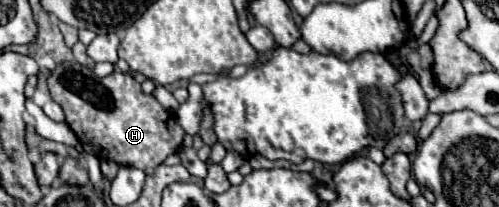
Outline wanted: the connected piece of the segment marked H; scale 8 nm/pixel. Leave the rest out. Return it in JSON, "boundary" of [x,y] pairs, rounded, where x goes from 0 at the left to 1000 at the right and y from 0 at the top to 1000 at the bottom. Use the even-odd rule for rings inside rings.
{"boundary":[[[122,300],[94,367],[102,473],[126,522],[130,589],[150,638],[162,696],[182,696],[194,754],[226,773],[238,802],[267,802],[291,841],[307,841],[335,754],[367,715],[371,628],[351,580],[351,551],[331,531],[311,464],[287,454],[283,406],[246,348],[226,348],[210,377],[186,357],[178,319],[158,300]]]}

